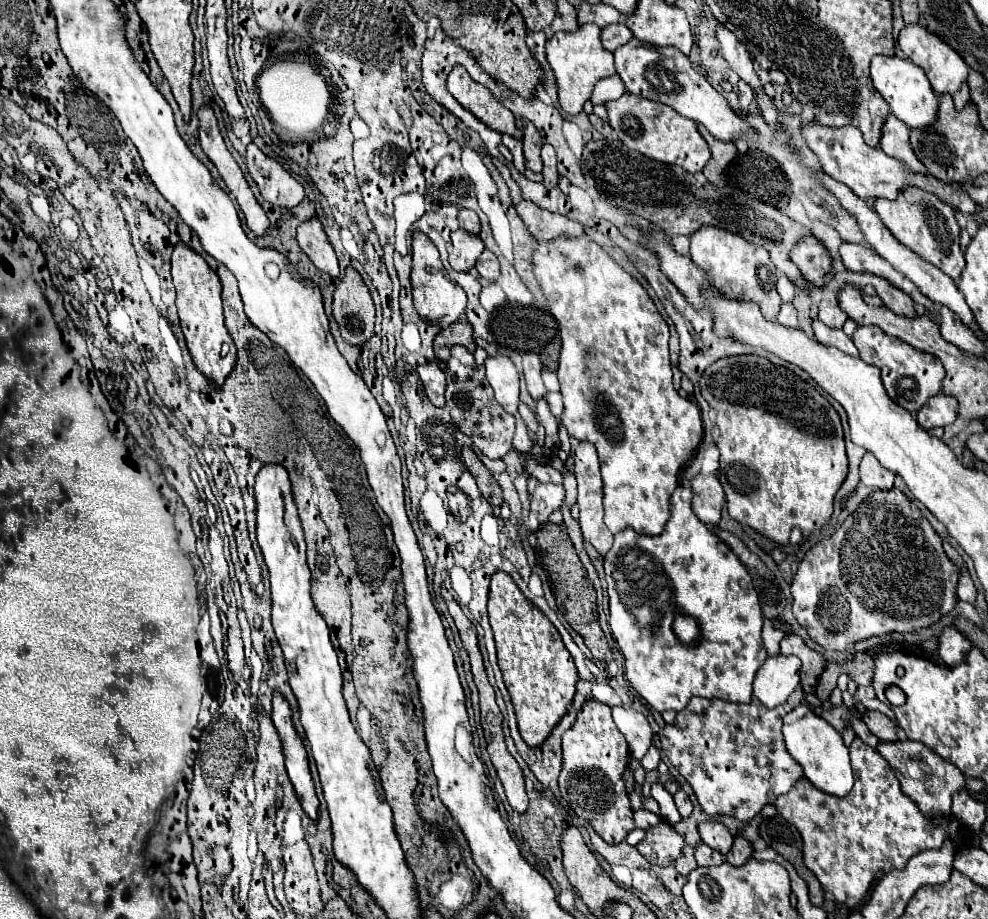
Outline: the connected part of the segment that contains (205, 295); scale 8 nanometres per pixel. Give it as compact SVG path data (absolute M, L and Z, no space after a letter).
M178 242L172 252L172 280L176 286L176 306L178 306L180 326L186 338L186 346L192 354L192 360L196 368L204 372L204 376L208 376L216 384L222 384L236 362L236 346L224 324L220 276L188 244Z

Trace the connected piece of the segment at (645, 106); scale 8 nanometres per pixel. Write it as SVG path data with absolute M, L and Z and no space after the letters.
M624 92L618 100L606 102L606 110L610 116L610 120L608 120L610 126L618 132L618 138L630 150L636 150L636 152L644 154L646 158L652 158L652 160L658 160L664 164L684 166L684 170L688 170L690 174L704 170L704 166L708 164L710 150L708 150L706 140L700 136L696 124L690 122L688 118L680 116L670 106L652 102L652 100L644 100L644 98L638 98L636 94Z

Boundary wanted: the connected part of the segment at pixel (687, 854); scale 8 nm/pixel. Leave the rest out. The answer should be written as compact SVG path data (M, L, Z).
M684 846L682 856L674 862L674 866L676 866L676 870L678 870L682 876L688 876L688 874L698 866L696 860L694 860L694 848L692 848L692 846Z

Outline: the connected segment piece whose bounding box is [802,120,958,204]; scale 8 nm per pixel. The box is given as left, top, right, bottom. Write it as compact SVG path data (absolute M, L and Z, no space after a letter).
M802 120L802 136L804 136L806 144L810 146L810 150L818 156L824 172L830 174L832 178L836 178L838 182L846 184L848 188L852 188L856 194L860 194L860 198L890 198L892 200L906 186L918 186L922 190L928 190L928 192L940 196L940 200L952 204L954 188L958 188L958 184L944 184L932 176L924 178L920 174L912 174L902 162L886 156L878 148L868 146L862 140L860 130L854 126L832 128L832 126L822 126L818 122Z

